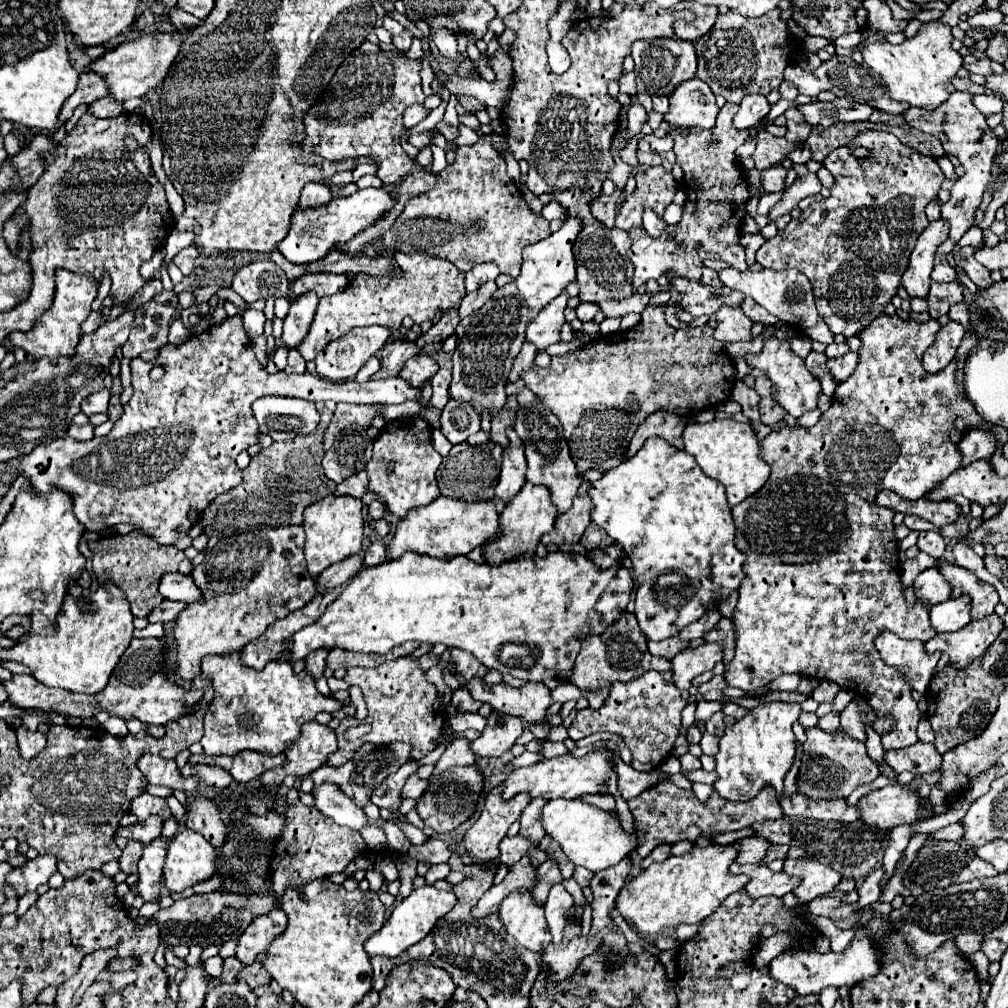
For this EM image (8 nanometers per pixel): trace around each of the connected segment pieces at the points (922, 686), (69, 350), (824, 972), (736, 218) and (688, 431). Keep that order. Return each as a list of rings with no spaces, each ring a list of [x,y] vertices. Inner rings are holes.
[[[889,630],[881,632],[875,638],[875,646],[881,654],[881,660],[887,666],[893,666],[901,672],[909,670],[907,682],[919,692],[925,694],[929,682],[931,682],[931,674],[933,668],[939,662],[939,654],[925,654],[925,646],[919,640],[901,640],[895,634],[891,634]]]
[[[65,268],[57,270],[55,284],[57,284],[55,286],[55,300],[53,300],[51,308],[45,310],[45,314],[41,314],[37,318],[33,328],[29,332],[11,332],[9,334],[11,344],[15,348],[23,348],[35,360],[39,360],[43,356],[59,358],[59,356],[73,356],[75,354],[75,346],[81,338],[81,322],[91,314],[91,304],[97,296],[97,290],[99,290],[99,284],[95,278],[83,276],[83,274],[73,274]]]
[[[863,926],[861,930],[857,930],[849,950],[845,950],[843,954],[835,954],[835,952],[819,954],[815,950],[807,952],[803,948],[795,948],[795,950],[787,950],[787,952],[779,954],[777,958],[773,958],[767,968],[769,968],[769,974],[773,980],[791,986],[799,996],[809,996],[809,994],[819,994],[823,988],[829,988],[829,986],[837,986],[837,988],[849,986],[851,988],[857,982],[877,974],[879,962],[877,962],[877,950],[875,950],[873,942],[867,938],[867,926]]]
[[[725,102],[711,130],[701,130],[697,126],[693,126],[689,134],[681,134],[679,128],[669,130],[675,142],[673,152],[677,156],[677,164],[685,172],[683,180],[689,198],[685,202],[681,222],[675,226],[667,226],[667,230],[659,238],[651,238],[641,226],[629,230],[633,244],[627,256],[635,266],[635,274],[633,274],[635,292],[649,278],[659,278],[669,270],[681,278],[699,280],[705,258],[723,260],[737,270],[749,268],[745,264],[745,252],[739,246],[739,236],[741,236],[739,230],[747,214],[745,204],[749,200],[749,190],[745,190],[745,180],[735,160],[735,150],[747,140],[749,132],[737,130],[733,126],[733,116],[737,114],[737,110],[739,104]]]
[[[713,420],[709,424],[691,424],[683,430],[685,452],[693,454],[701,470],[725,486],[729,506],[737,506],[749,494],[755,494],[769,478],[769,466],[759,456],[759,442],[749,424],[727,420]]]

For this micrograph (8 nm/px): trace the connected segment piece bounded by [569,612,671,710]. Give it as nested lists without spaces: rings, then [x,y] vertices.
[[[621,612],[619,620],[615,620],[611,626],[607,626],[607,630],[603,634],[587,636],[583,640],[583,646],[575,658],[575,668],[573,668],[569,682],[573,682],[581,690],[583,698],[589,700],[589,706],[593,710],[597,710],[605,702],[605,698],[609,694],[609,686],[615,680],[633,680],[633,678],[639,678],[641,674],[645,674],[647,670],[665,672],[669,668],[671,668],[669,660],[653,656],[647,650],[647,638],[641,634],[641,630],[637,630],[635,616],[629,612]]]

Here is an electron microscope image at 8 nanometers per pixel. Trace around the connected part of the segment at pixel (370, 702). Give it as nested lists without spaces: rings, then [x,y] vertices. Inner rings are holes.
[[[403,656],[393,662],[385,662],[377,668],[349,668],[343,680],[351,686],[361,688],[369,714],[365,720],[345,718],[339,722],[339,726],[335,728],[339,748],[329,756],[327,760],[329,766],[345,764],[367,742],[377,746],[391,742],[407,742],[411,744],[411,756],[415,754],[417,760],[427,756],[431,750],[435,750],[437,738],[443,734],[443,726],[445,726],[445,706],[441,704],[435,686],[425,680],[425,672],[419,668],[417,662],[413,662],[409,656]],[[359,724],[371,724],[373,730],[355,742],[347,742],[343,738],[345,730],[349,726],[359,726]]]

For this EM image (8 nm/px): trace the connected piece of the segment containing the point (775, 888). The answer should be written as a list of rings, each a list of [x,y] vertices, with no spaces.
[[[731,864],[731,874],[747,874],[751,880],[745,886],[747,894],[755,900],[761,896],[785,896],[787,892],[795,890],[799,886],[797,876],[787,876],[785,872],[771,872],[767,866],[761,864]]]

